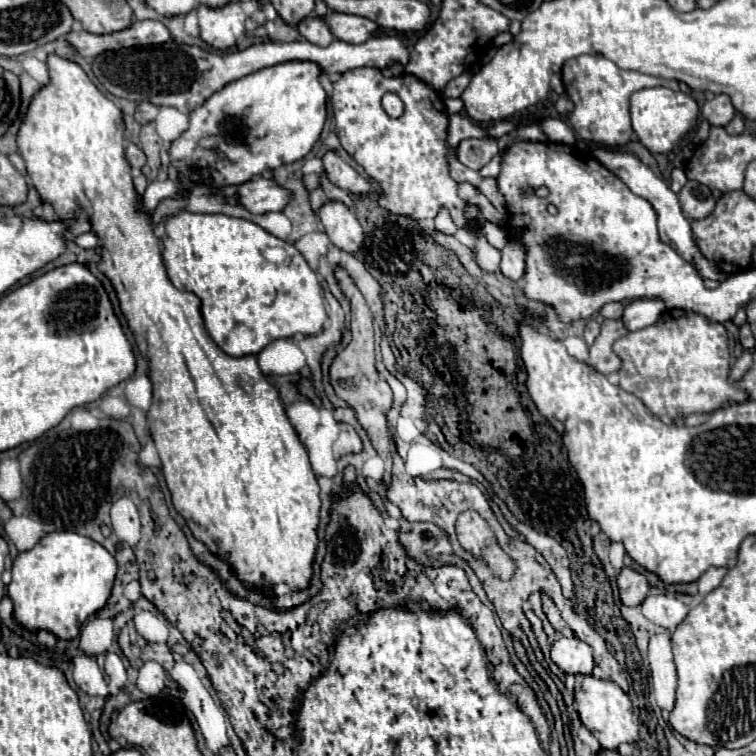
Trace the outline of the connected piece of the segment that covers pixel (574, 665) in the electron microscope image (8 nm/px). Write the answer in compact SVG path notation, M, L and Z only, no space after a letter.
M560 636L552 642L550 656L552 662L566 674L590 674L594 666L592 648L578 638Z

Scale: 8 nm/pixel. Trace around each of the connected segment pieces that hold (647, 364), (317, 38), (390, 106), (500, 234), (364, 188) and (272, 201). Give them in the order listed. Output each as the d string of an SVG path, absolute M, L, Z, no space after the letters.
M666 310L656 324L628 332L612 348L622 360L618 372L620 388L636 394L654 416L686 418L692 412L710 414L726 402L742 402L746 398L728 380L730 352L726 328L708 322L704 316Z
M314 16L306 18L306 20L300 20L300 24L296 28L298 28L298 32L300 32L300 36L304 40L308 40L308 42L312 42L316 46L328 46L334 40L328 26L322 20L314 18Z
M386 94L381 100L382 108L384 112L390 116L390 118L400 118L404 114L404 104L402 100L396 96L396 94Z
M484 222L484 234L486 234L486 240L494 246L494 248L504 248L506 242L508 242L508 236L504 232L502 226L496 226L492 222Z
M328 150L322 158L322 164L324 164L324 172L328 176L328 180L342 188L342 190L348 190L348 192L354 192L354 194L364 194L370 190L370 184L368 180L364 180L352 166L348 166L336 152Z
M252 178L238 186L236 192L238 204L246 208L250 214L266 214L280 212L288 204L288 192L280 188L274 180L268 178Z

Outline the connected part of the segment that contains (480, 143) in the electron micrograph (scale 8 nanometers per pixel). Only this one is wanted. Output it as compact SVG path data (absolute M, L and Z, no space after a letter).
M488 136L488 138L468 138L462 140L456 148L456 158L472 168L472 170L480 170L484 164L488 164L492 160L492 156L496 156L498 152L498 142L496 138Z

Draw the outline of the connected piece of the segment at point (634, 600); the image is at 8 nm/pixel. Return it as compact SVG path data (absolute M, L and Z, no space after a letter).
M624 568L618 574L618 594L624 606L640 606L642 600L648 596L648 582L646 578L630 568Z

